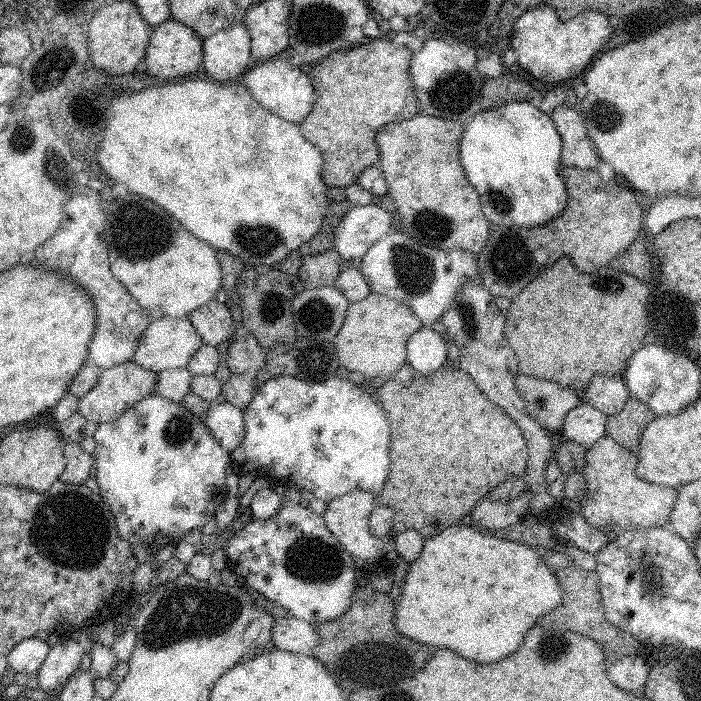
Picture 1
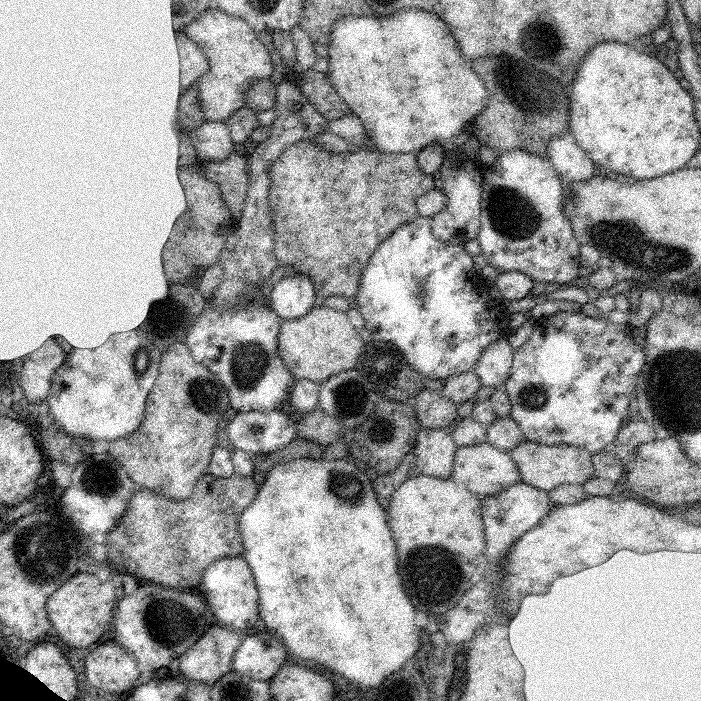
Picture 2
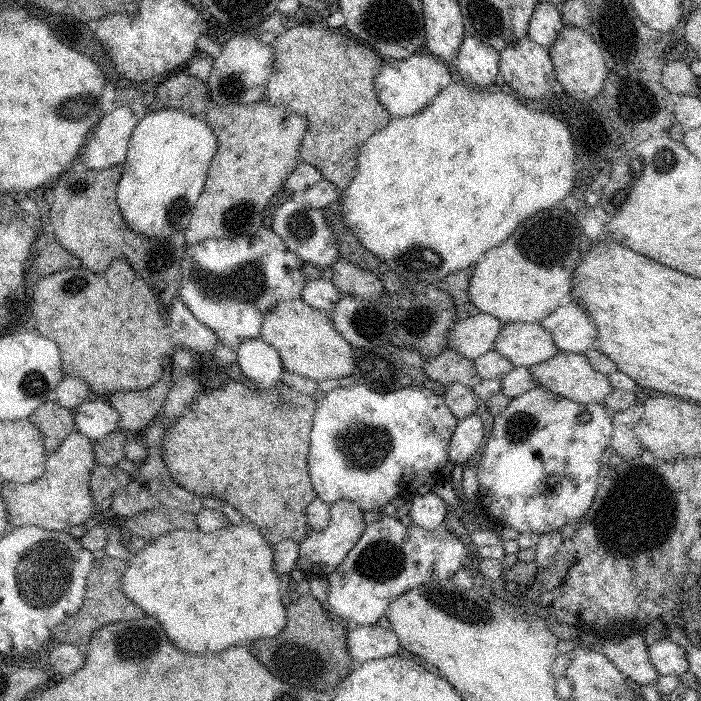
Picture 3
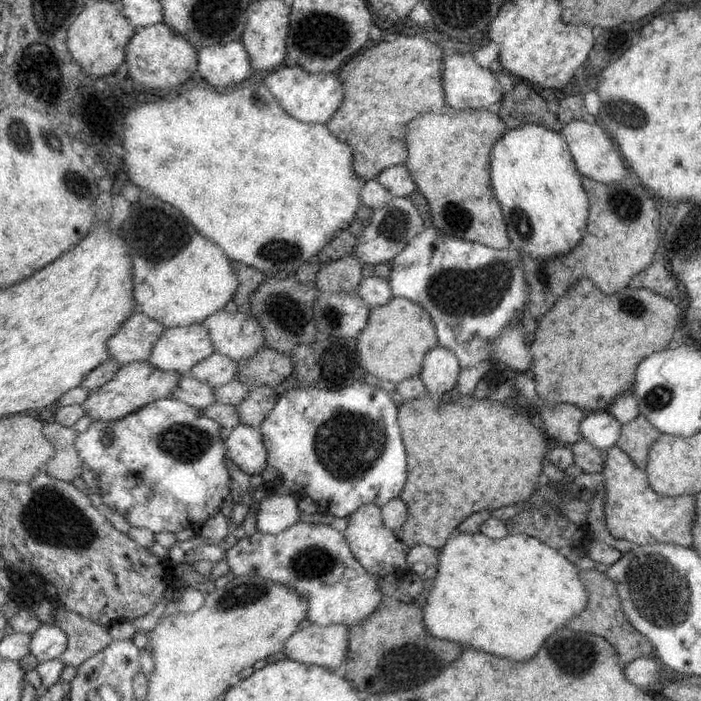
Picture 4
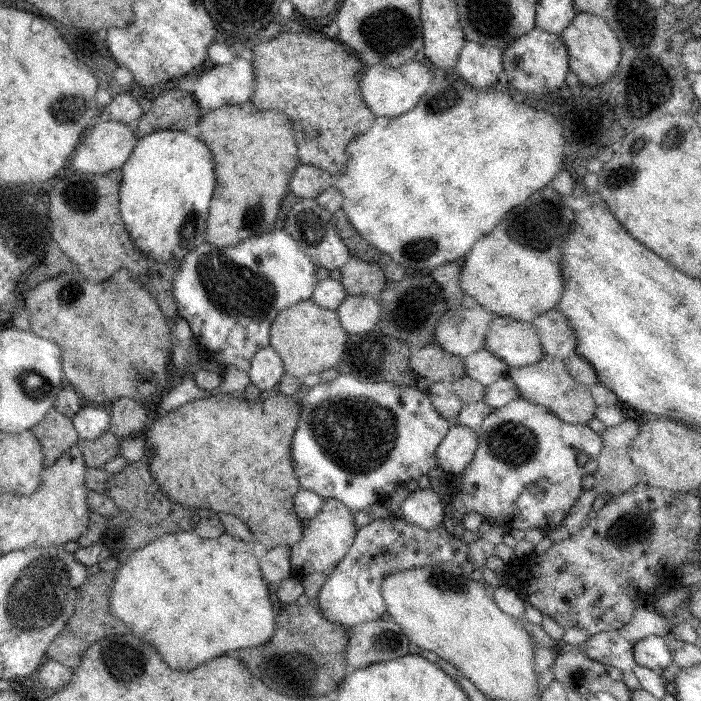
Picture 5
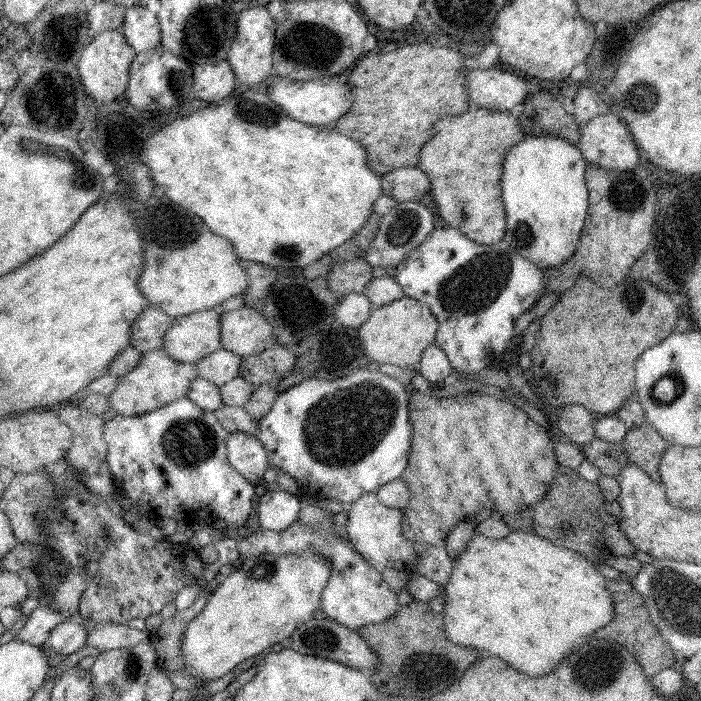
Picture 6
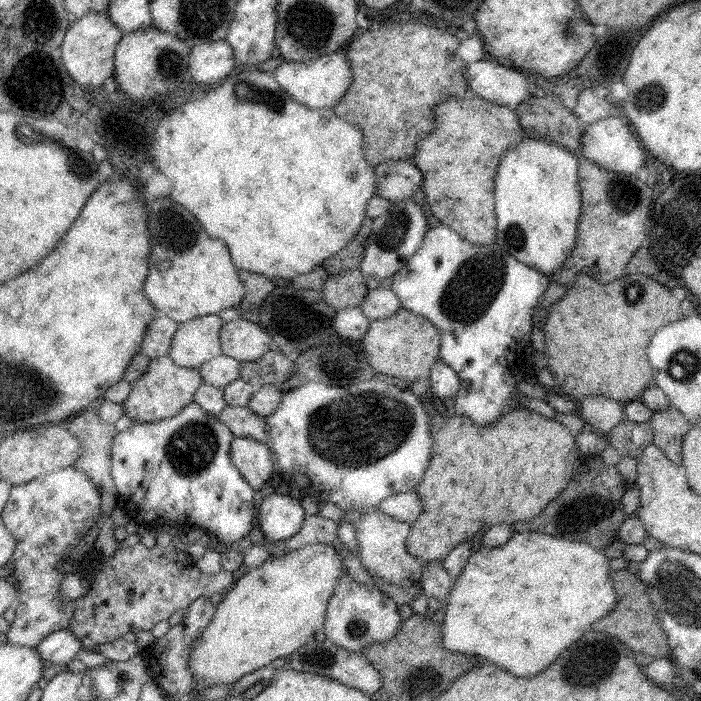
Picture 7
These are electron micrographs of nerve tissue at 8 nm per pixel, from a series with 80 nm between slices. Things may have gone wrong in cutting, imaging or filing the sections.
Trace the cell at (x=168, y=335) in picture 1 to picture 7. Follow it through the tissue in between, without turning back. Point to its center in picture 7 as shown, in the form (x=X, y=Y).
(x=199, y=341)

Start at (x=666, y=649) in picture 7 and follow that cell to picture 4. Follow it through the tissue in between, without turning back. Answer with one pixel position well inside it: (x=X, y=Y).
(x=604, y=617)

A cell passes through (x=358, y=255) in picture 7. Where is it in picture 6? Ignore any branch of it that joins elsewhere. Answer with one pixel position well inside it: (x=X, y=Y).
(x=354, y=248)

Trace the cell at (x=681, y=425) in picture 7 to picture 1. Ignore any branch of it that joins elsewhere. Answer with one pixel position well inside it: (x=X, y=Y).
(x=625, y=427)

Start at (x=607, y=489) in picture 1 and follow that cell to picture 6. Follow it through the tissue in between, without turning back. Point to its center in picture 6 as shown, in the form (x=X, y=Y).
(x=651, y=523)

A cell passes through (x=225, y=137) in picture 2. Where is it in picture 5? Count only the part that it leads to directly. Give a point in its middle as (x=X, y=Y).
(x=91, y=421)

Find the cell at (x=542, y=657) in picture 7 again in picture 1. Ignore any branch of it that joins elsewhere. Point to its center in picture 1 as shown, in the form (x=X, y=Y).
(x=470, y=593)

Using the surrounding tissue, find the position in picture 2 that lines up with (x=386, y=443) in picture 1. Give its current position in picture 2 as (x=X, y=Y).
(x=382, y=257)

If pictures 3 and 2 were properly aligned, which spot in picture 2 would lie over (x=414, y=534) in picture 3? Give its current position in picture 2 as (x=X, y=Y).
(x=519, y=258)

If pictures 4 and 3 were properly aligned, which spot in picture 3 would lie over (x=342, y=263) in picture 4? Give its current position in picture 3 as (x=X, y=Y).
(x=348, y=271)

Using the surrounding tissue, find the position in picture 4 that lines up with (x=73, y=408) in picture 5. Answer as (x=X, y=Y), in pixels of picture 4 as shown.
(x=624, y=417)

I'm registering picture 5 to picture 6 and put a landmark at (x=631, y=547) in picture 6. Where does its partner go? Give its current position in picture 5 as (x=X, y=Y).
(x=76, y=539)

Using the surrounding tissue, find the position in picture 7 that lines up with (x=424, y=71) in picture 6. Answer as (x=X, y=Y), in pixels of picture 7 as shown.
(x=411, y=51)

